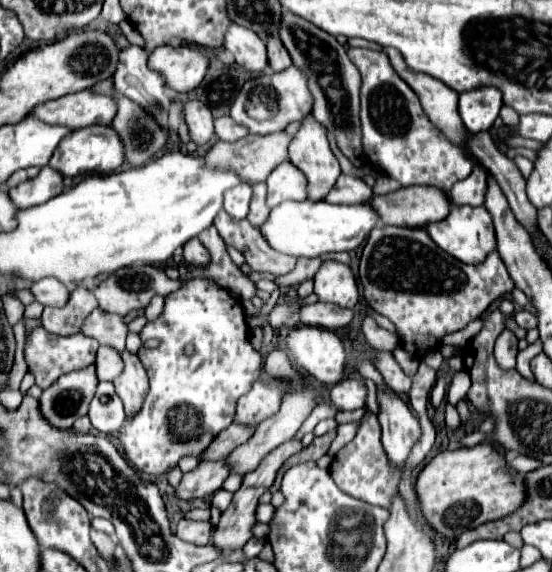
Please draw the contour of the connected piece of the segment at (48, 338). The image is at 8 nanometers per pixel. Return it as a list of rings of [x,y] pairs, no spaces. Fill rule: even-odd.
[[[35,328],[33,334],[29,336],[29,342],[27,342],[27,348],[25,348],[25,360],[27,360],[29,370],[37,378],[37,386],[45,390],[61,374],[67,374],[71,370],[79,370],[79,368],[93,364],[95,356],[97,356],[97,348],[99,348],[99,342],[89,338],[89,336],[83,336],[83,334],[57,336],[57,334],[47,332],[45,328]]]

